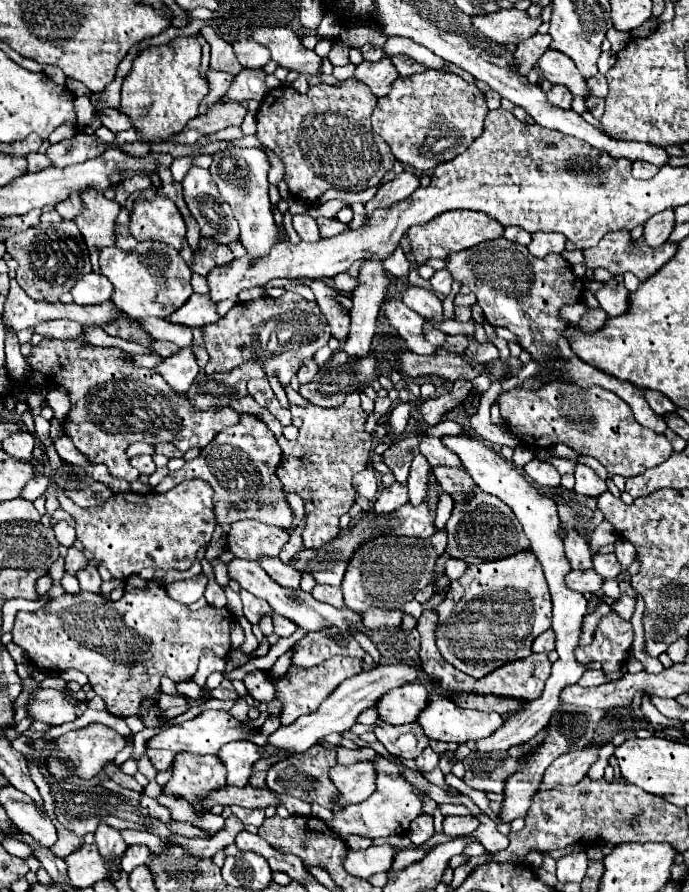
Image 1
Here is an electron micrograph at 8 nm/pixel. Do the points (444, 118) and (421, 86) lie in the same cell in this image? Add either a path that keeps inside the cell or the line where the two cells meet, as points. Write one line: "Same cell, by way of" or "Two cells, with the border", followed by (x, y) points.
Same cell, by way of (427, 107)

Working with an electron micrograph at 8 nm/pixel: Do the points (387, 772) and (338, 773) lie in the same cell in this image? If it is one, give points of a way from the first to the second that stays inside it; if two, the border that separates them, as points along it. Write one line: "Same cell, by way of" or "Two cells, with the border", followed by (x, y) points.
Two cells, with the border (344, 806), (362, 803), (362, 801), (365, 801), (374, 793), (377, 779), (374, 761)

